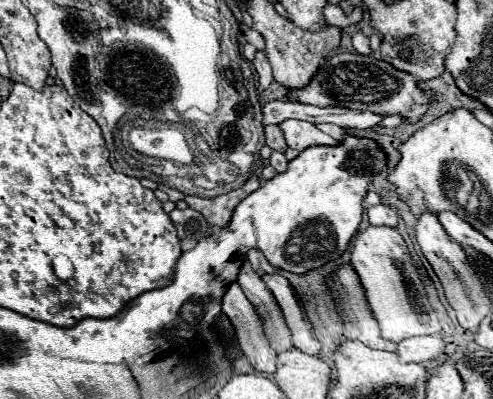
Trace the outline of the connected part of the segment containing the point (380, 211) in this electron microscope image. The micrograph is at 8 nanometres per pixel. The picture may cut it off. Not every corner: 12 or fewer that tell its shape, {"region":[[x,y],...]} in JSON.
{"region":[[390,206],[368,208],[372,226],[396,226],[398,214]]}

